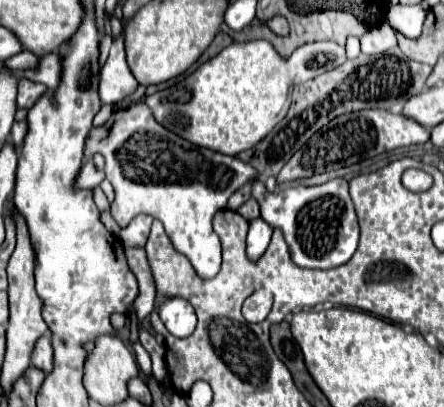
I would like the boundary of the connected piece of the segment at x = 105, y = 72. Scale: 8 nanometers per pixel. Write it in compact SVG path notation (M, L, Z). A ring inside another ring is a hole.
M119 37L117 41L113 41L109 59L101 69L99 95L103 101L121 101L125 95L133 93L133 87L137 87L137 83L131 71L127 69L123 37Z

